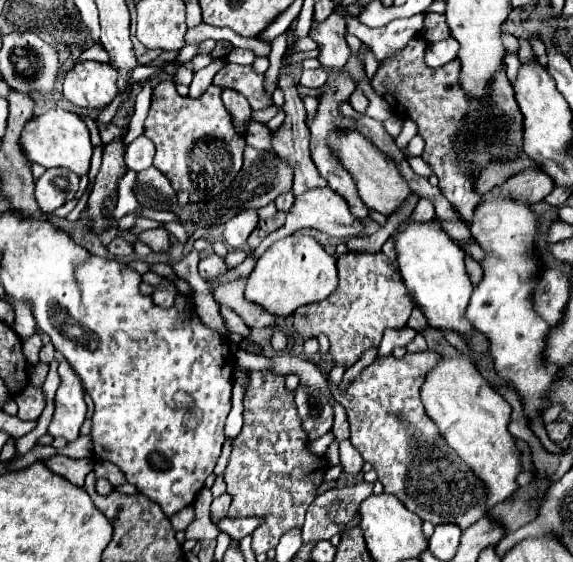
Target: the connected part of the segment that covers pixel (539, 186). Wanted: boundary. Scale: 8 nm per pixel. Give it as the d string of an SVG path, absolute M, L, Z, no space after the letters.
M527 168L523 172L517 172L513 178L509 178L501 188L489 192L489 194L497 194L497 192L509 192L513 196L523 196L529 204L541 202L551 190L553 190L553 180L537 170L537 168Z

